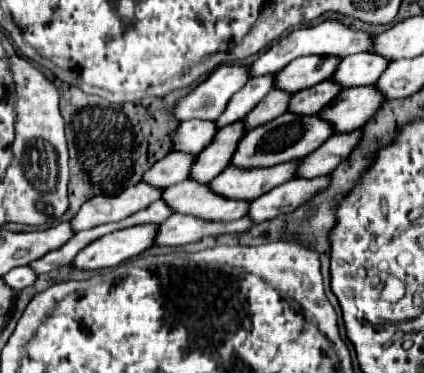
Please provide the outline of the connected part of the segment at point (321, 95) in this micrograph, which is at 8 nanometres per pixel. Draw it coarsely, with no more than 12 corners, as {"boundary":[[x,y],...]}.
{"boundary":[[331,79],[289,101],[297,115],[317,115],[337,95]]}

